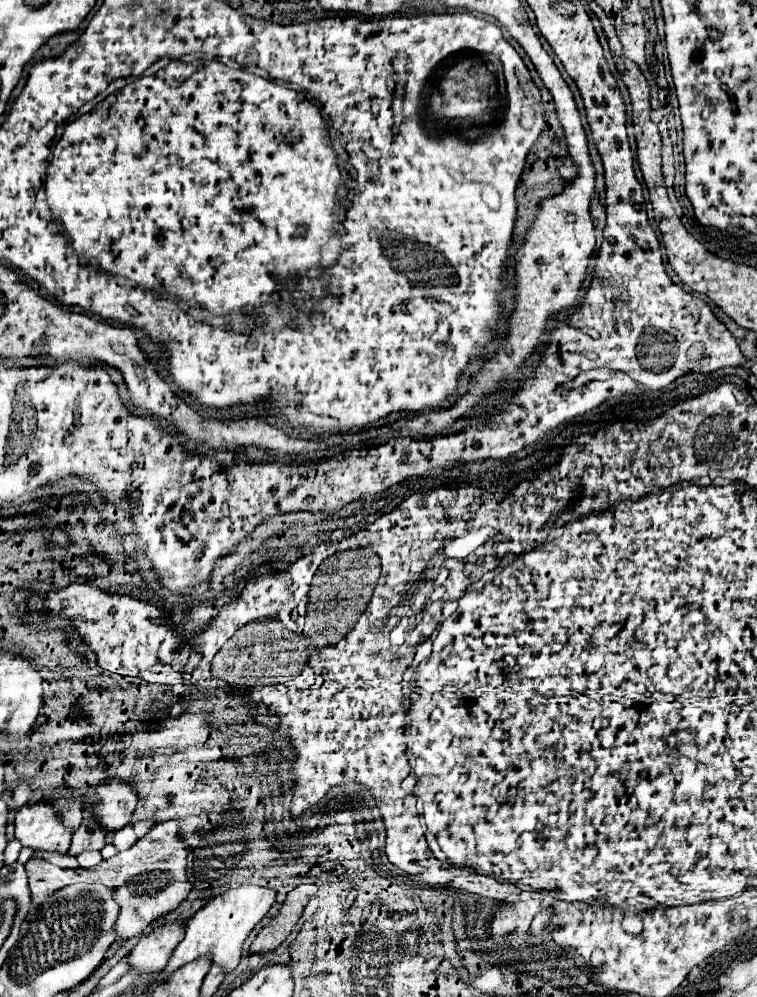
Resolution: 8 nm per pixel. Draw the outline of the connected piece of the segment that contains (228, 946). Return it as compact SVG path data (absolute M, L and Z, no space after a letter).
M237 887L231 889L215 899L211 899L205 907L201 907L189 921L185 929L183 941L177 945L177 949L171 955L171 961L159 975L161 979L167 979L177 971L179 967L203 957L211 955L211 963L223 967L225 971L233 971L241 957L241 945L251 933L251 929L265 917L269 907L275 903L275 891L265 887Z

